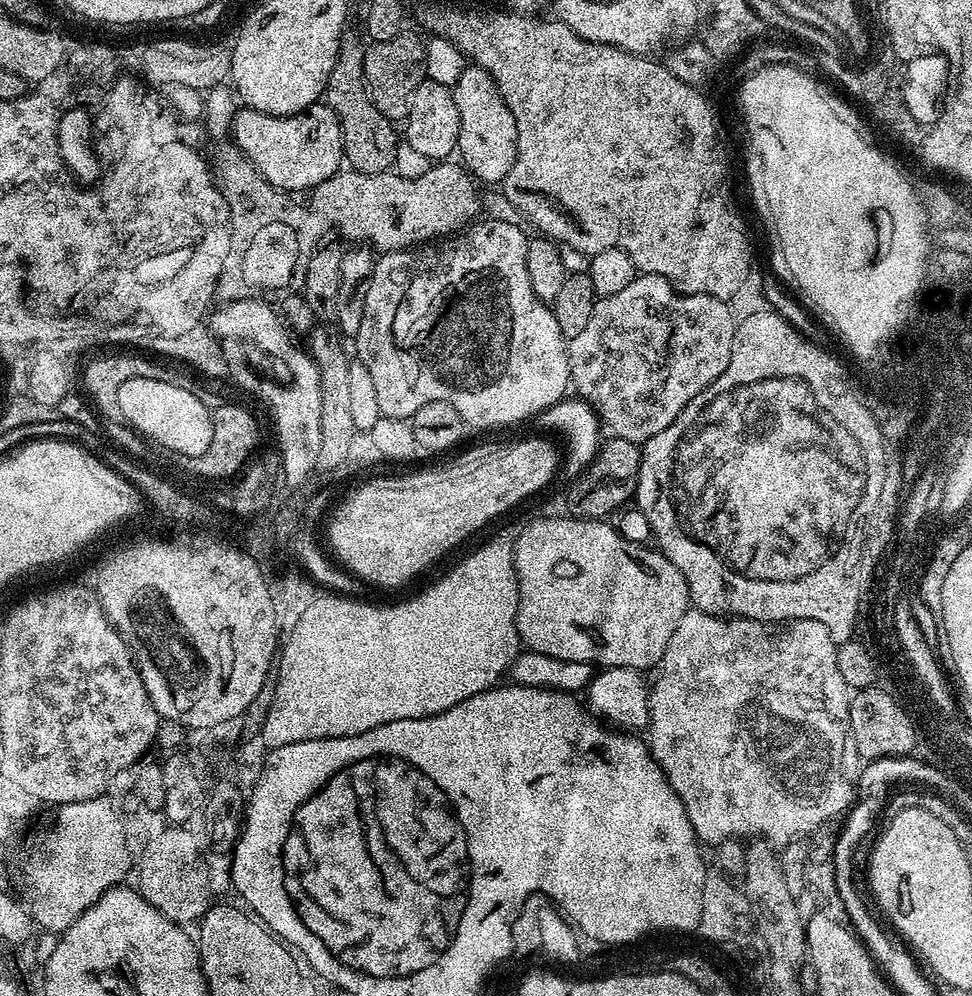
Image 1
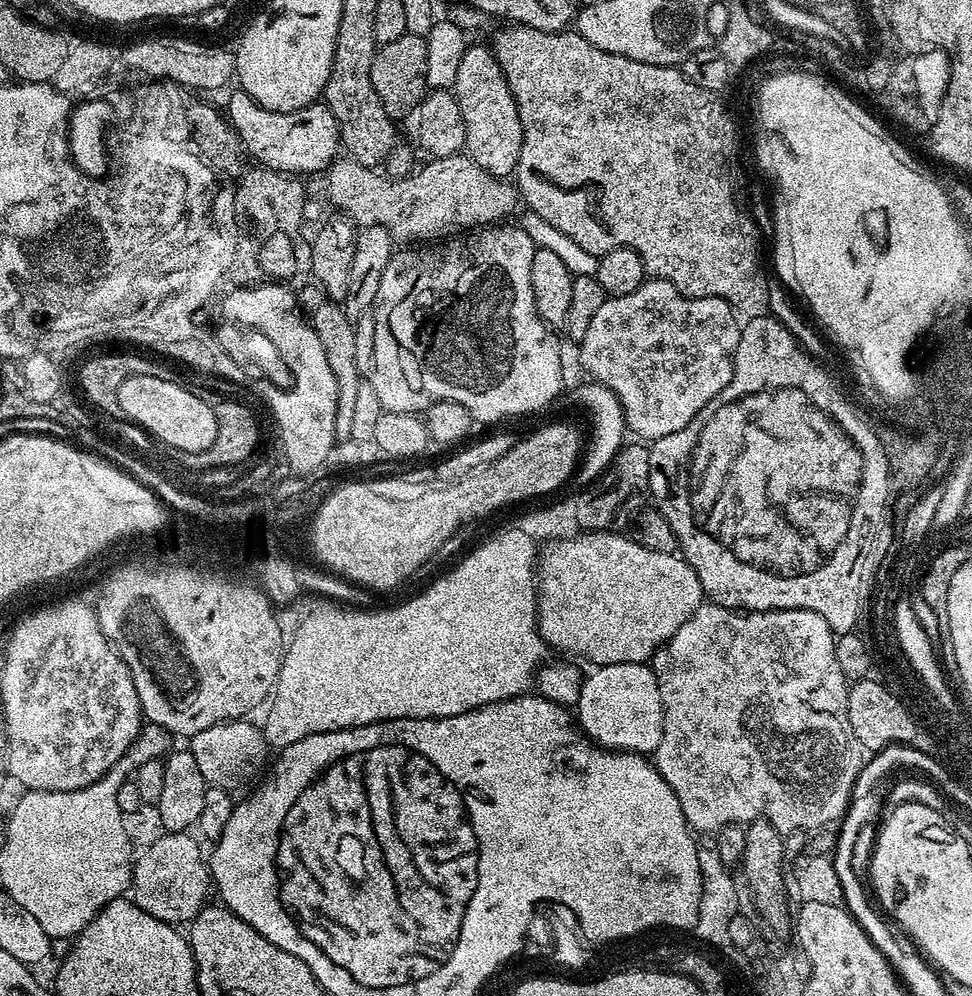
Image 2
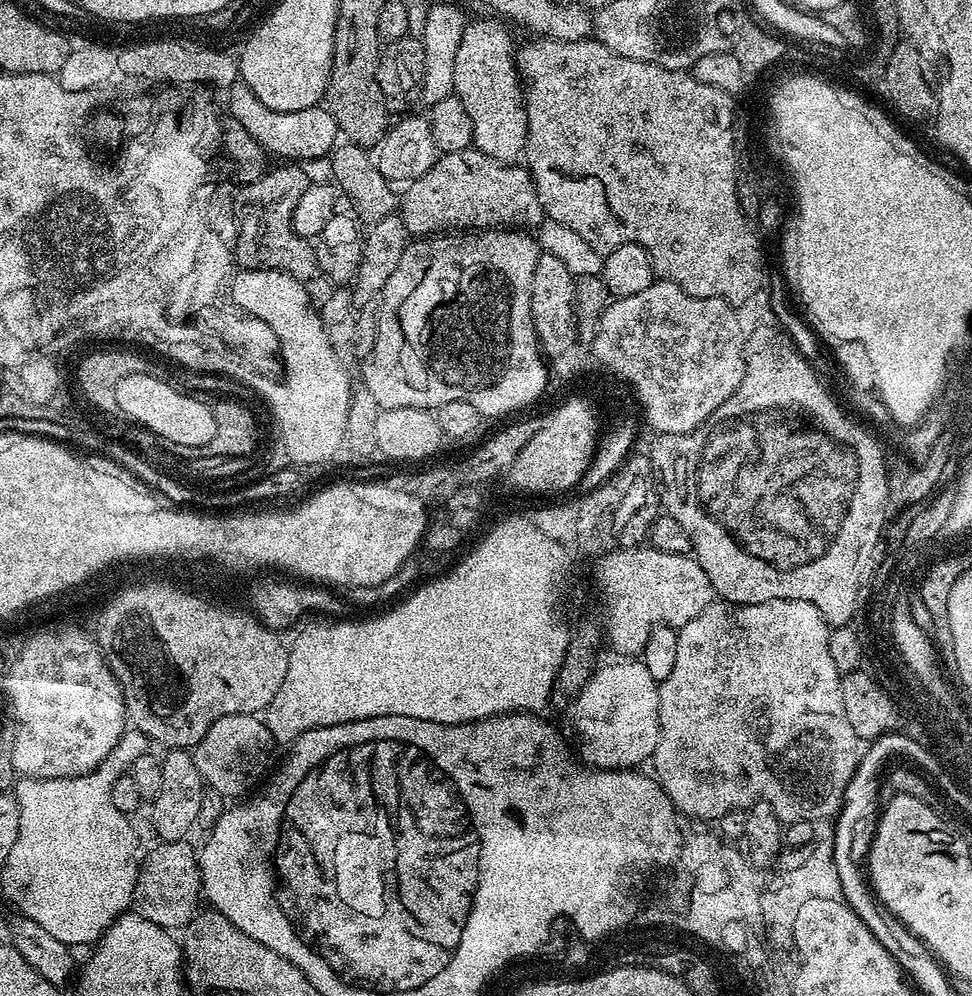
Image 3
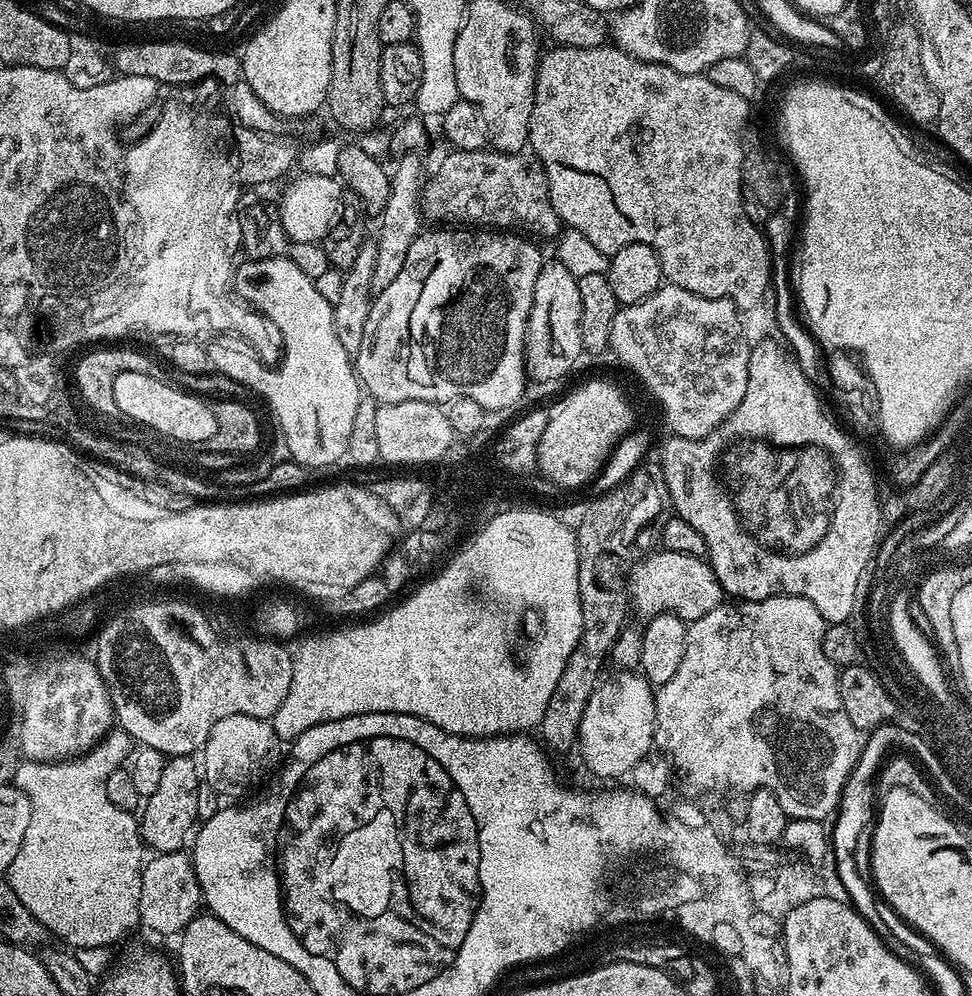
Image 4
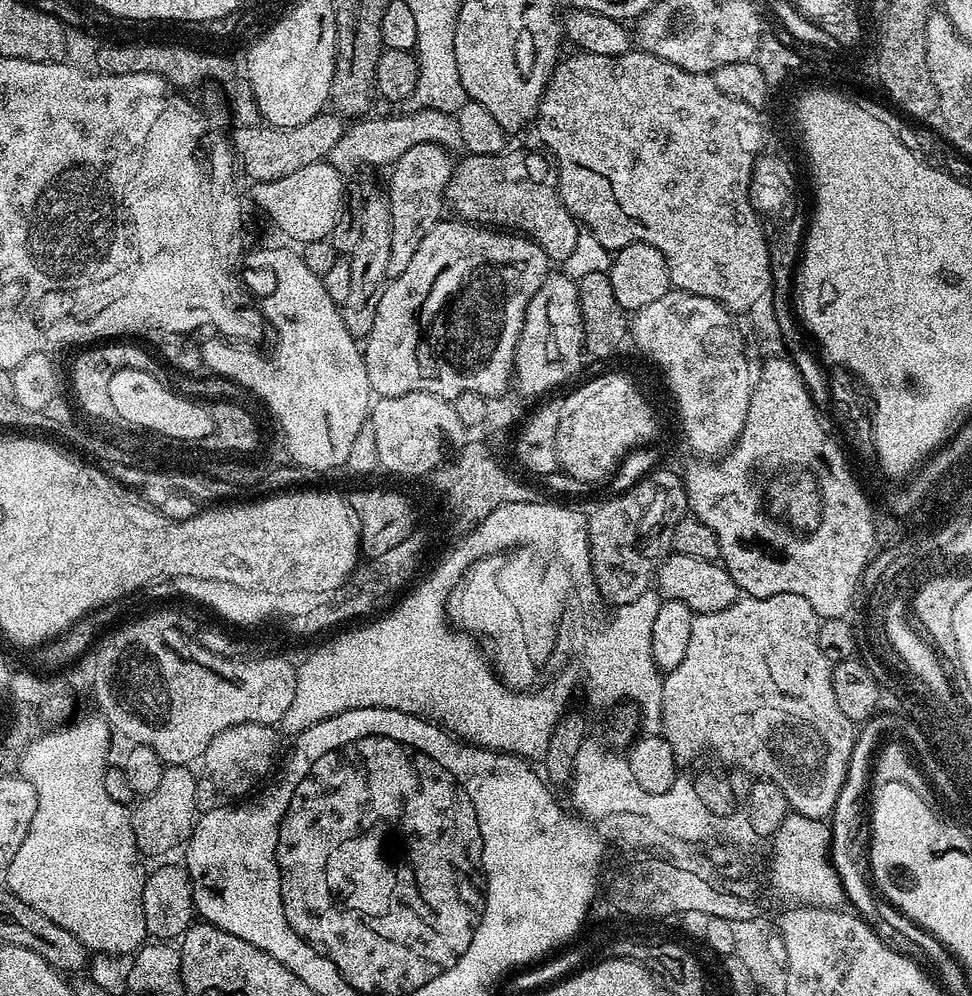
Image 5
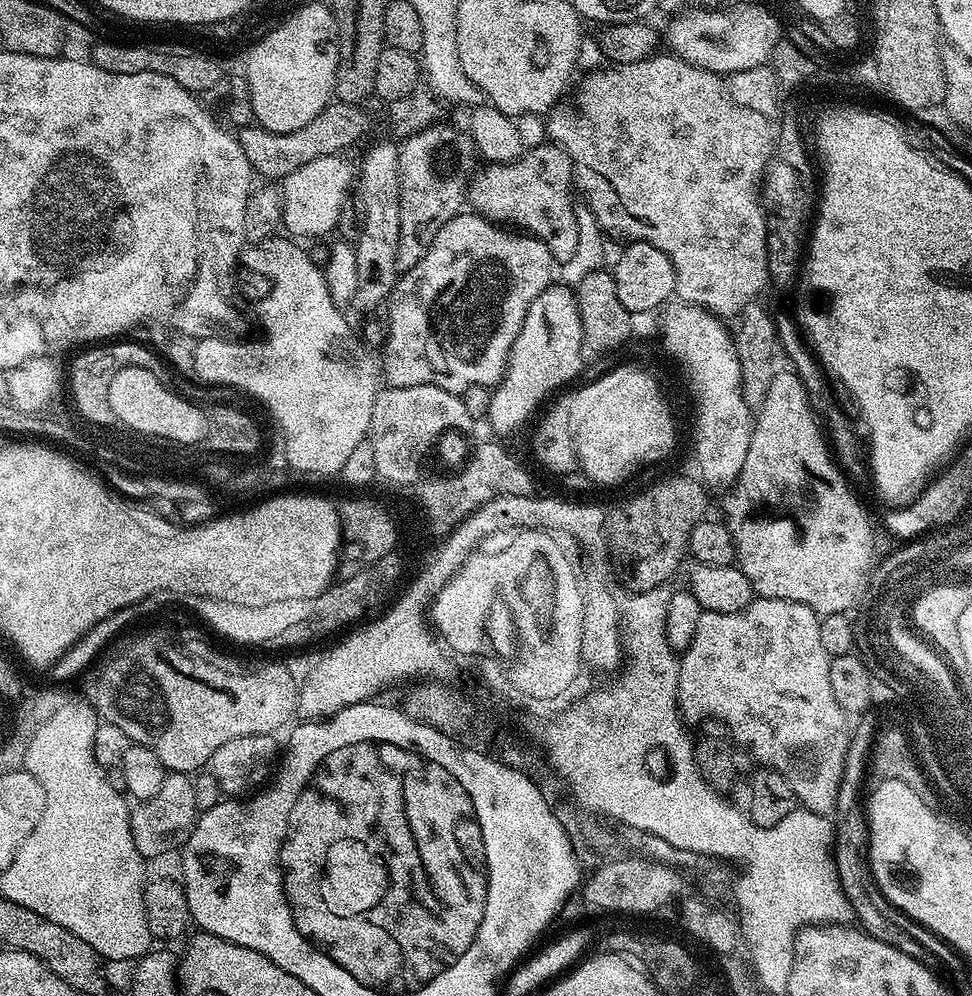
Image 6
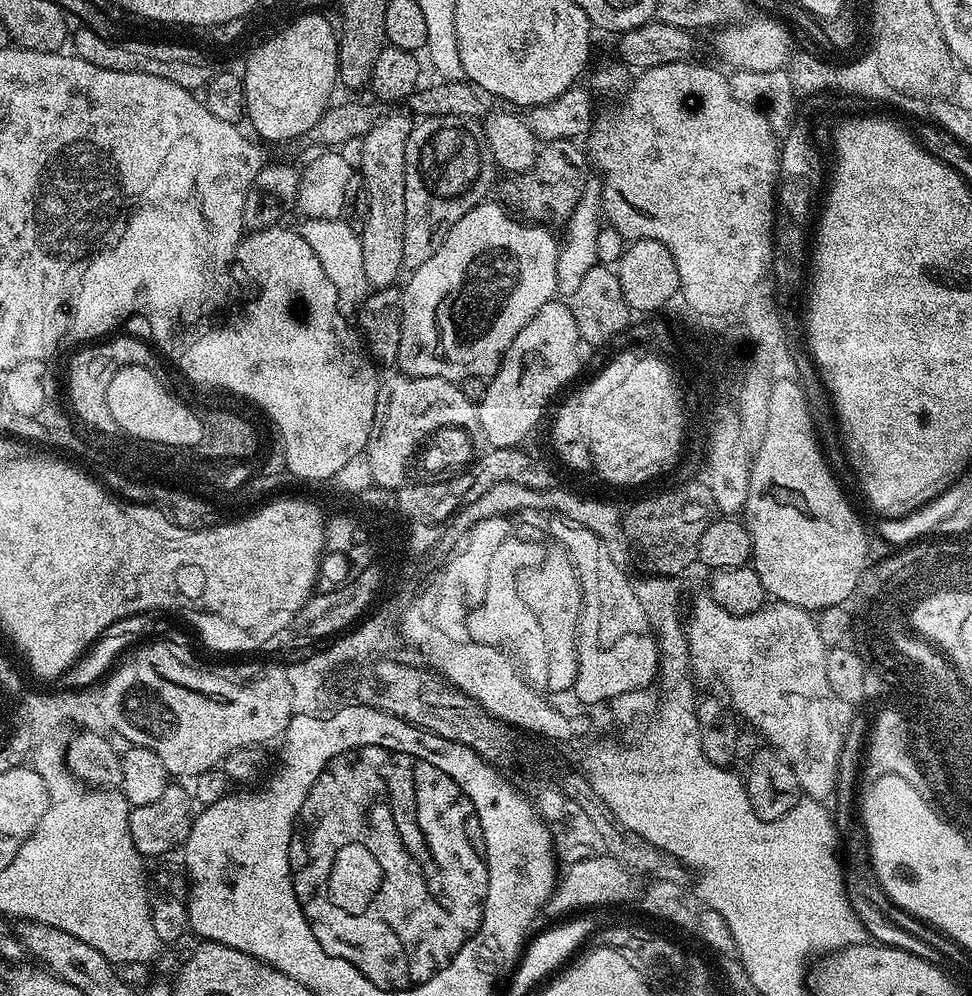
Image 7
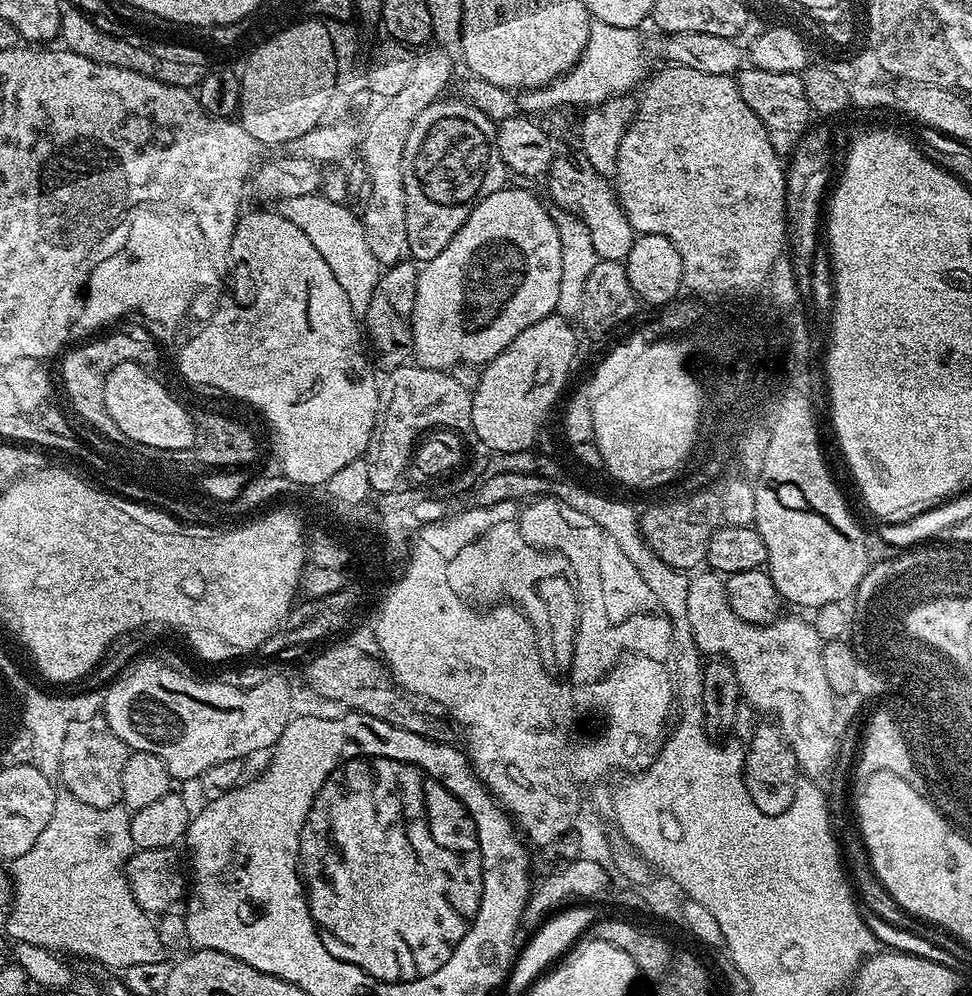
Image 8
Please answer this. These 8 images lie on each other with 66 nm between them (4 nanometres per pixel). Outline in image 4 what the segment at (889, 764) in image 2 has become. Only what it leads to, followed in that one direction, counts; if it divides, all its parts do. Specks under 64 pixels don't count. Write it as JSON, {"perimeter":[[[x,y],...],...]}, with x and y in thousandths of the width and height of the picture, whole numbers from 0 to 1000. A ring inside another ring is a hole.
{"perimeter":[[[908,731],[908,733],[899,733],[893,737],[893,744],[889,746],[887,757],[883,761],[883,765],[879,769],[879,773],[874,777],[874,781],[864,798],[860,828],[854,838],[854,844],[857,849],[857,857],[860,859],[862,882],[865,883],[869,891],[877,911],[885,917],[885,921],[899,934],[899,938],[903,938],[903,942],[921,960],[928,962],[928,966],[937,968],[940,954],[937,954],[930,945],[922,941],[922,936],[914,929],[913,922],[905,917],[905,912],[901,909],[901,904],[903,905],[902,897],[899,895],[894,881],[890,877],[890,881],[885,877],[885,867],[881,864],[880,857],[877,856],[881,851],[881,846],[885,843],[885,838],[889,834],[892,836],[895,828],[898,826],[899,815],[897,819],[897,806],[900,808],[903,803],[903,776],[910,766],[912,760],[915,758],[916,753],[934,745],[935,742],[932,737],[928,737],[928,734],[922,731]]]}

